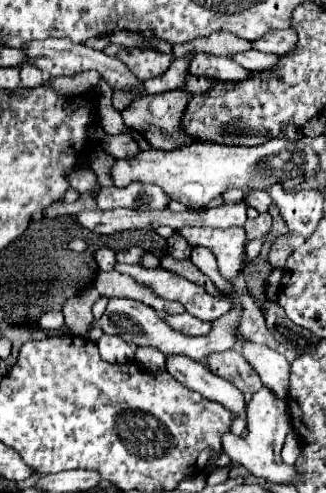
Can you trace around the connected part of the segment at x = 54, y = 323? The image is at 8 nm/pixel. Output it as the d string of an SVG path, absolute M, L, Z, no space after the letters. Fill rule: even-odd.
M50 311L50 313L44 313L38 321L40 329L44 331L58 331L64 327L64 315L62 311Z

